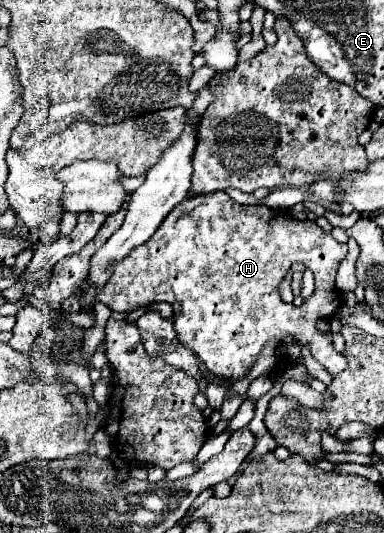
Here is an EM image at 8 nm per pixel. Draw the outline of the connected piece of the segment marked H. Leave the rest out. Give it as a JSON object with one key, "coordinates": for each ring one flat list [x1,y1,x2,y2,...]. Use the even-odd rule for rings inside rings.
{"coordinates":[[212,191,212,193,204,193,204,195,196,195,196,197,184,199,180,205,176,205,176,209,172,209,172,213,162,221,160,229,156,231,156,237,150,237,144,245,138,245,136,249,132,249,132,253,128,253,128,257,126,257,124,261,120,261,120,265,116,265,116,269,112,271,112,277,110,277,108,285,100,291,100,301,106,303,106,305,110,305,112,311,122,311,122,313,136,311,138,307,148,305,148,303,156,303,156,301,166,301,166,303,170,303,172,309,174,309,174,331,176,331,180,343,182,343,184,347,192,349,212,375,224,377,224,379,230,381,230,383,242,381,242,379,246,379,246,377,250,375,252,365,258,361,258,355,260,355,260,351,264,349,264,345,266,345,268,341,278,339,278,341,282,343,282,341,288,339,288,337,292,337,292,339,300,345,300,349,302,349,302,347,308,347,310,353,312,353,312,357,314,357,332,377,336,377,338,373,342,373,342,371,348,367,348,361,346,361,346,357,344,357,342,353,338,353,338,351,334,349,334,345,332,345,332,335,330,335,330,333,322,333,322,331,318,329,318,321,324,319,324,317,330,317,334,311,342,309,342,305,344,305,344,303,342,303,342,301,344,301,342,293,336,293,334,277,336,277,336,271,338,271,338,267,340,267,340,261,344,261,346,255,348,255,348,245,346,245,346,243,338,243,330,233,322,231,314,221,298,221,298,219,290,217,288,213,278,211,278,209,272,209,272,207,266,207,266,205,240,205,240,203,232,201,232,199,228,197,228,193,224,193,224,191],[298,261,304,263,306,269,310,269,310,271,314,273,314,279,316,279,316,291,314,291,308,299,304,299,304,303,302,303,300,307,296,307,296,305,292,305,292,303,286,303,286,301,282,301,282,297,280,297,280,283,282,283,282,279,286,277,288,269,290,269,294,263,298,263]]}

